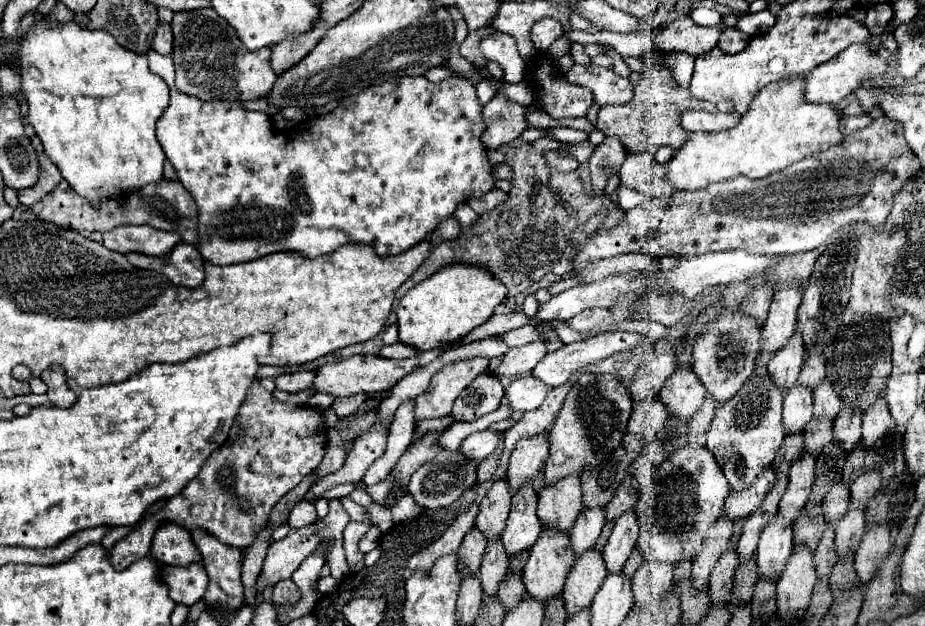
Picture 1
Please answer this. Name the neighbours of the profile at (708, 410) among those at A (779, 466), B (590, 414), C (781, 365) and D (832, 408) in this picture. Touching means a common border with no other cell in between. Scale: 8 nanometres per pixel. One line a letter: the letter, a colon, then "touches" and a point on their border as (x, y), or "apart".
A: apart
B: apart
C: apart
D: apart

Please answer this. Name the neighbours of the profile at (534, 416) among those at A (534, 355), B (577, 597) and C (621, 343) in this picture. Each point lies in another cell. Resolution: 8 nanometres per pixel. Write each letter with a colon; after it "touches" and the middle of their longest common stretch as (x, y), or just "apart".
A: apart
B: apart
C: touches (566, 380)

